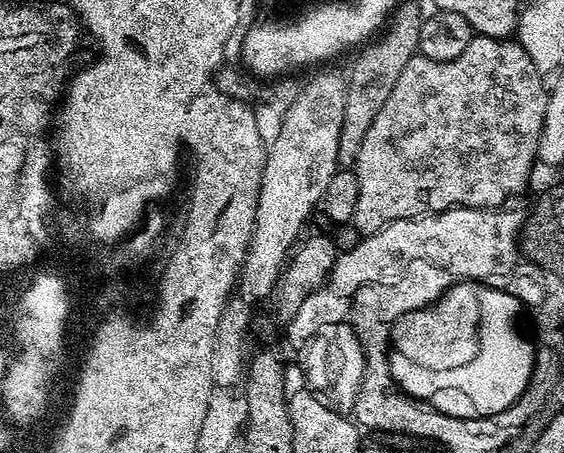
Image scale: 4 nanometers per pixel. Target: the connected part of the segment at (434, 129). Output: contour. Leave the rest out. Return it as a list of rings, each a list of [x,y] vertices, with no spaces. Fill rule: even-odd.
[[[474,34],[471,45],[463,49],[463,53],[455,61],[431,61],[427,56],[417,53],[407,61],[406,67],[399,75],[390,97],[383,104],[383,109],[376,114],[366,136],[363,137],[361,148],[355,164],[355,174],[359,181],[359,201],[355,205],[352,226],[361,230],[362,236],[371,236],[381,231],[391,222],[400,219],[418,219],[421,215],[431,215],[438,211],[450,211],[452,207],[484,207],[486,209],[501,209],[512,195],[517,195],[529,183],[529,174],[533,171],[533,163],[538,162],[537,150],[541,144],[541,134],[547,113],[547,83],[531,57],[517,41],[512,38],[496,39],[486,35]]]

